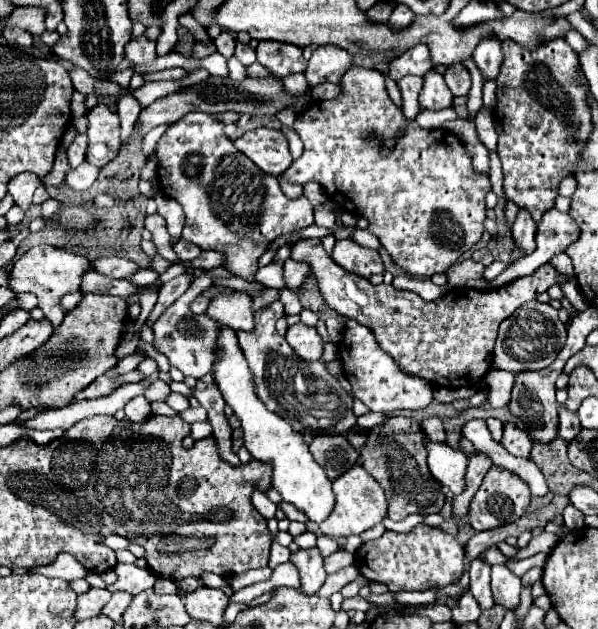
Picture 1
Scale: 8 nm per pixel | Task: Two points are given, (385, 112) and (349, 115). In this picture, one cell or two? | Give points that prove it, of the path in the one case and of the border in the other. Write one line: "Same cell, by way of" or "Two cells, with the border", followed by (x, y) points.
Same cell, by way of (367, 113)

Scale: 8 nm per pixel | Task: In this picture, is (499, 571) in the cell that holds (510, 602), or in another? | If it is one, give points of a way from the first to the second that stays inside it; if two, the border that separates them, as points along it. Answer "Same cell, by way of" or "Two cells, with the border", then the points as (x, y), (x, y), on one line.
Same cell, by way of (509, 585)

